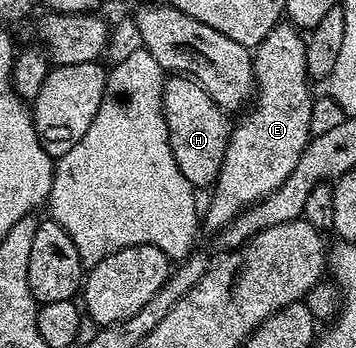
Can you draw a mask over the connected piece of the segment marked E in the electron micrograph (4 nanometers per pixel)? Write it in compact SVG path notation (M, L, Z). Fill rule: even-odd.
M279 22L268 37L253 48L252 58L256 98L241 116L243 119L233 124L224 165L209 192L210 204L204 207L204 227L211 233L221 231L241 211L280 189L280 185L288 181L292 169L296 169L296 161L300 161L312 138L310 126L314 99L310 95L312 83L306 74L303 32L289 22Z

